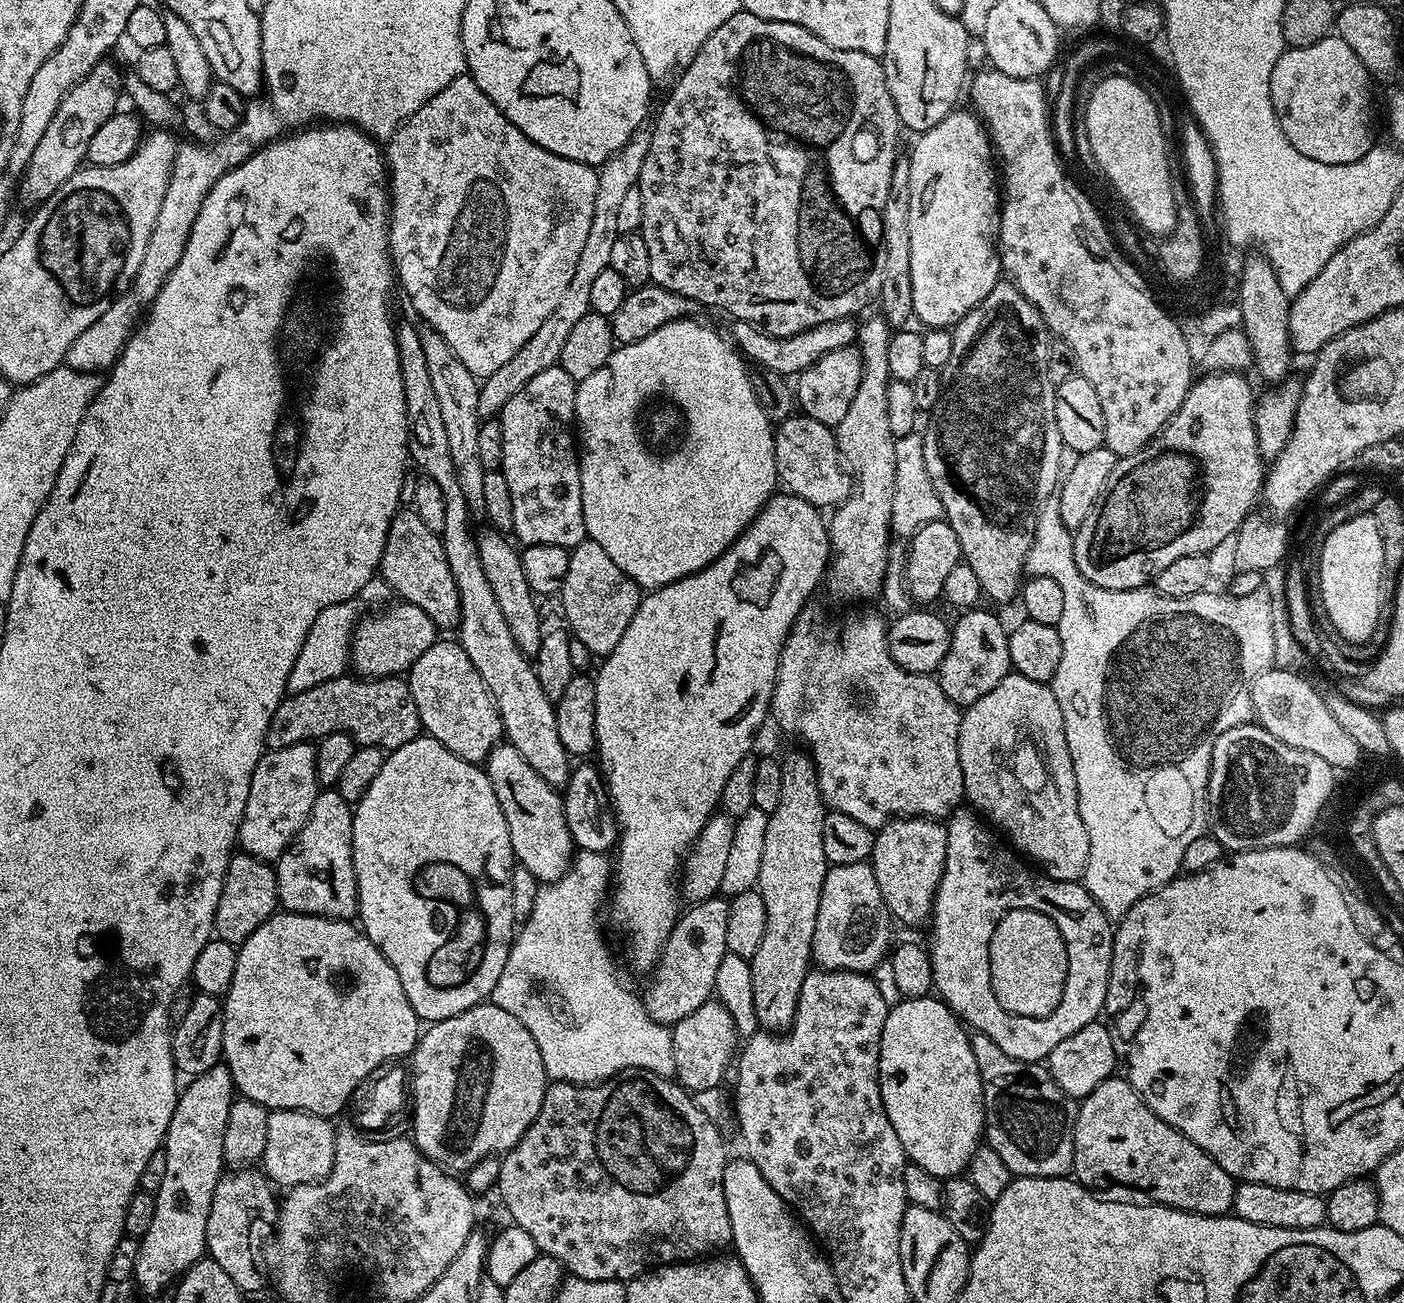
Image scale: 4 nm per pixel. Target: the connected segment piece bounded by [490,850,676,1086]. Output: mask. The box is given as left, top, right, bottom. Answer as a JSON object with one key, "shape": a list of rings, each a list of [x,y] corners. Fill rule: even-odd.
{"shape":[[[577,851],[562,878],[552,884],[541,883],[538,898],[534,898],[534,910],[519,925],[506,966],[502,966],[502,978],[498,978],[490,997],[491,1003],[506,1010],[506,1014],[514,1014],[530,1030],[530,1038],[538,1042],[544,1069],[552,1082],[561,1080],[587,1086],[601,1084],[633,1068],[667,1077],[676,1071],[671,1027],[656,1024],[644,1009],[643,999],[620,981],[612,952],[596,921],[600,903],[603,900],[605,903],[614,880],[614,864],[608,858],[602,852]]]}

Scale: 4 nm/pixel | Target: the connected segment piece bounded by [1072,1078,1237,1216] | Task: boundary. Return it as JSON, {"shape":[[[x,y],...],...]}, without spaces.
{"shape":[[[1109,1078],[1102,1081],[1090,1095],[1083,1097],[1079,1101],[1076,1110],[1076,1121],[1074,1122],[1074,1158],[1072,1159],[1072,1172],[1075,1179],[1079,1180],[1089,1190],[1108,1188],[1111,1186],[1113,1180],[1120,1188],[1133,1188],[1134,1191],[1141,1192],[1144,1195],[1141,1197],[1147,1198],[1154,1204],[1164,1204],[1168,1208],[1177,1208],[1183,1212],[1193,1212],[1194,1214],[1202,1214],[1203,1216],[1229,1215],[1232,1212],[1237,1181],[1233,1180],[1230,1174],[1226,1174],[1226,1170],[1222,1170],[1222,1166],[1218,1166],[1218,1162],[1214,1162],[1214,1158],[1210,1158],[1201,1148],[1194,1146],[1194,1142],[1190,1142],[1190,1138],[1186,1138],[1178,1130],[1174,1130],[1174,1126],[1162,1122],[1162,1118],[1158,1118],[1158,1114],[1154,1114],[1154,1110],[1150,1110],[1150,1106],[1144,1104],[1143,1098],[1136,1093],[1134,1086],[1128,1079],[1116,1079]]]}

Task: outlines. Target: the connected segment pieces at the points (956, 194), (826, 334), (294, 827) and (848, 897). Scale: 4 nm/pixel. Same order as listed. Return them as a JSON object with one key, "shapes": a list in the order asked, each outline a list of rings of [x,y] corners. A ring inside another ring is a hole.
{"shapes":[[[[954,110],[946,118],[942,118],[942,122],[938,122],[938,126],[930,126],[930,130],[919,133],[915,137],[916,145],[913,146],[912,152],[910,151],[908,156],[910,162],[910,286],[912,287],[912,315],[917,321],[920,319],[924,323],[923,327],[925,329],[951,329],[963,316],[970,314],[970,310],[974,306],[978,306],[978,302],[982,302],[982,298],[986,298],[986,294],[990,294],[990,290],[994,290],[994,286],[1001,283],[1002,280],[1000,250],[998,247],[1002,192],[998,187],[998,168],[994,163],[994,149],[992,141],[988,139],[988,129],[984,127],[975,111],[960,111]]],[[[851,319],[835,320],[826,322],[822,326],[814,326],[810,330],[799,332],[793,336],[771,336],[769,332],[764,332],[760,328],[754,327],[753,324],[738,320],[731,325],[733,328],[730,336],[737,349],[753,365],[755,365],[754,363],[761,364],[769,373],[792,378],[818,362],[823,355],[830,354],[831,351],[838,350],[840,347],[851,345],[855,341],[858,331],[857,325],[855,323],[852,325],[852,323]]],[[[308,742],[274,748],[260,757],[250,782],[250,794],[246,798],[238,837],[239,847],[247,855],[275,862],[296,839],[310,814],[310,806],[314,806],[318,791],[315,757],[316,749]]],[[[854,862],[853,864],[834,864],[829,867],[826,882],[822,882],[818,918],[814,922],[812,939],[812,959],[821,969],[829,972],[871,973],[879,964],[885,963],[893,947],[892,927],[894,927],[894,921],[882,898],[882,890],[878,890],[878,878],[874,878],[871,863]]]]}

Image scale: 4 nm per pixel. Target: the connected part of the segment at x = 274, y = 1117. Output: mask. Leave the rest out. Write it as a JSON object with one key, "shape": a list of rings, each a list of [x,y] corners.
{"shape":[[[302,1110],[269,1111],[266,1122],[266,1146],[262,1171],[273,1185],[287,1190],[299,1184],[313,1184],[330,1174],[334,1162],[336,1128],[327,1116],[315,1116]]]}

